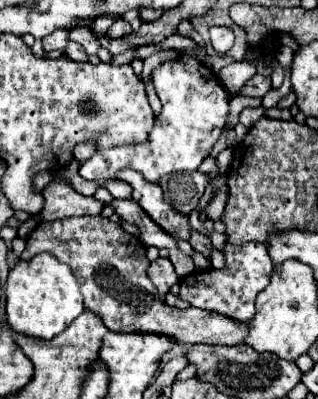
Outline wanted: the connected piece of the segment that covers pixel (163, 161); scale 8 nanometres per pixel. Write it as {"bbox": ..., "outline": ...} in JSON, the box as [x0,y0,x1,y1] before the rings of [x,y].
{"bbox":[78,53,230,183],"outline":[[[178,53],[174,59],[160,63],[152,71],[152,81],[162,101],[162,113],[156,117],[148,143],[122,145],[94,153],[78,171],[84,179],[104,183],[110,181],[116,171],[132,167],[134,171],[140,171],[144,179],[150,179],[150,183],[160,183],[164,175],[178,171],[196,171],[210,155],[216,139],[220,137],[220,131],[226,125],[230,101],[230,95],[221,85],[217,74],[200,63],[194,55]]]}

